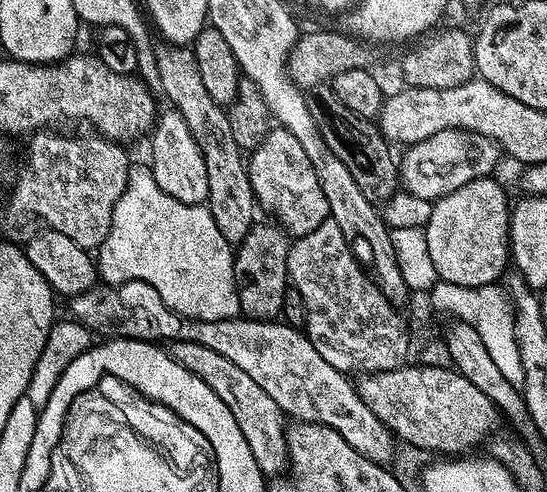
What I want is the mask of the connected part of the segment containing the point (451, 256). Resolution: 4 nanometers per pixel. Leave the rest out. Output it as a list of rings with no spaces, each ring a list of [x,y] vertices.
[[[492,176],[475,178],[470,184],[462,184],[462,188],[437,198],[431,203],[432,211],[429,212],[428,223],[423,229],[426,232],[426,245],[430,247],[430,260],[434,260],[439,281],[466,288],[478,288],[499,283],[505,277],[506,269],[504,268],[510,264],[508,241],[510,201],[508,202],[503,188],[494,179],[495,177]]]

